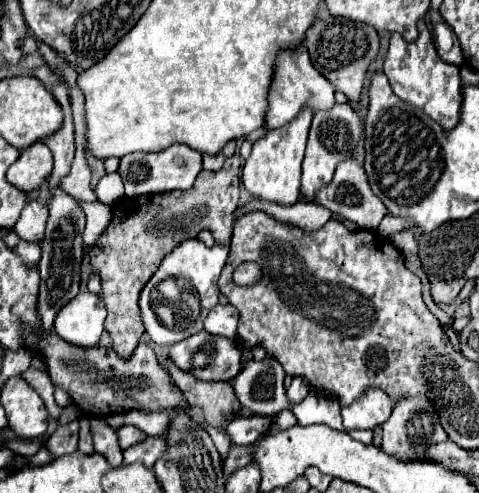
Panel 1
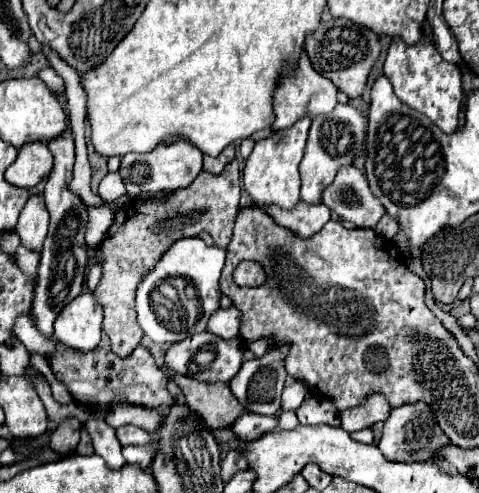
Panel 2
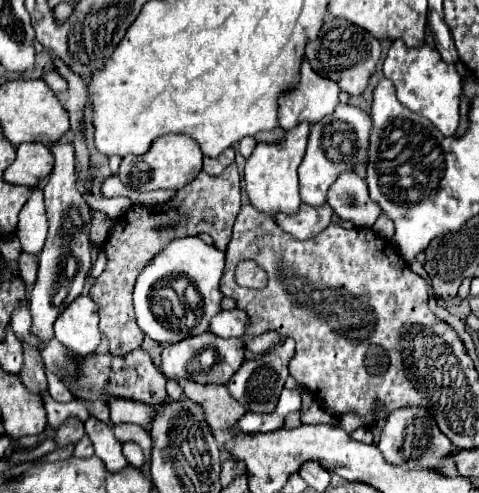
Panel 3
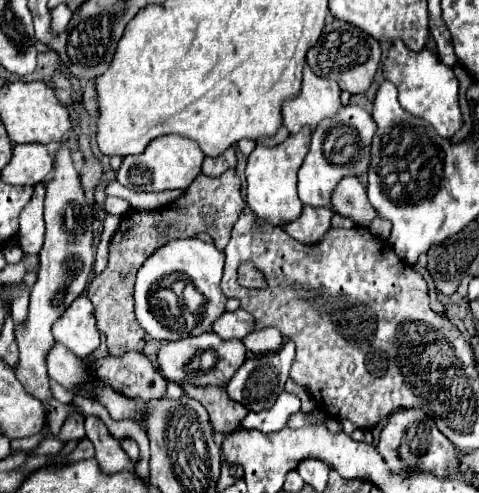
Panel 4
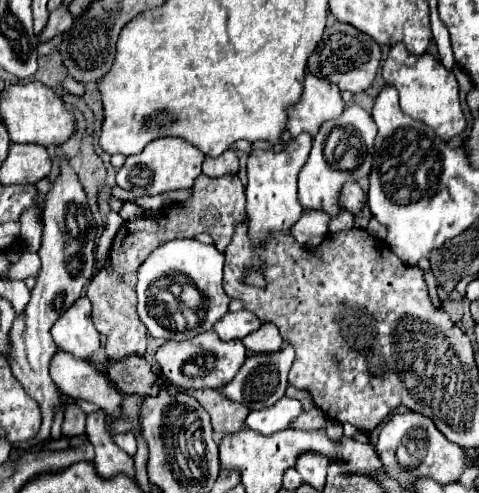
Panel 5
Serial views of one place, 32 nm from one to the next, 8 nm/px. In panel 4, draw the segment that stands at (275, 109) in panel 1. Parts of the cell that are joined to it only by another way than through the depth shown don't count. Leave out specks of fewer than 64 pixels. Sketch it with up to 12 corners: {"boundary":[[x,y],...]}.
{"boundary":[[304,66],[302,90],[284,104],[296,134],[342,108],[340,88]]}

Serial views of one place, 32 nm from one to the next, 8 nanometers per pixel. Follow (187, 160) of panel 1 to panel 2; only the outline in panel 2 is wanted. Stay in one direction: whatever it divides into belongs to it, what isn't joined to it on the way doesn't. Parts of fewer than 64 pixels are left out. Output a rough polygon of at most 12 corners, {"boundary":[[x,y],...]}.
{"boundary":[[178,138],[122,158],[130,196],[186,188],[202,152]]}

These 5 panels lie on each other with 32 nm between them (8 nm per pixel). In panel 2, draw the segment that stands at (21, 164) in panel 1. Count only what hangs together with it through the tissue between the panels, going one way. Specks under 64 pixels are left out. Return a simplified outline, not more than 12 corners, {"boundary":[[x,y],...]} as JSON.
{"boundary":[[32,142],[18,150],[6,180],[34,188],[48,178],[52,154]]}

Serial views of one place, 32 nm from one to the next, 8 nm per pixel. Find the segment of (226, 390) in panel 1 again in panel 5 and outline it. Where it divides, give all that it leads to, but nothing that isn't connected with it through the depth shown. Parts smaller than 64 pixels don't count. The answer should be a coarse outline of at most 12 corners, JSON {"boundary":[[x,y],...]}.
{"boundary":[[220,390],[188,392],[210,414],[216,434],[240,432],[248,408]]}

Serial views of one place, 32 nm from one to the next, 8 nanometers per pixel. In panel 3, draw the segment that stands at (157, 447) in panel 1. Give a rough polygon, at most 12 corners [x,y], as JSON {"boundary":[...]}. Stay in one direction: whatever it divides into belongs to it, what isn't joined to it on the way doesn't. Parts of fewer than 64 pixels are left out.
{"boundary":[[124,442],[122,452],[136,468],[144,462],[144,454],[136,442]]}

